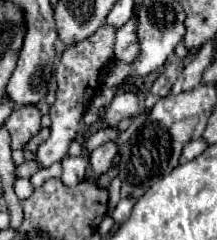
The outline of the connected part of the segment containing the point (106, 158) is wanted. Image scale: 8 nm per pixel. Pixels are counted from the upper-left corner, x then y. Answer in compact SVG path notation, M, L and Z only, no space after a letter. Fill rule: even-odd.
M105 142L103 146L99 146L91 152L91 168L93 168L95 176L101 176L103 172L109 170L115 154L117 154L117 144L115 142Z

